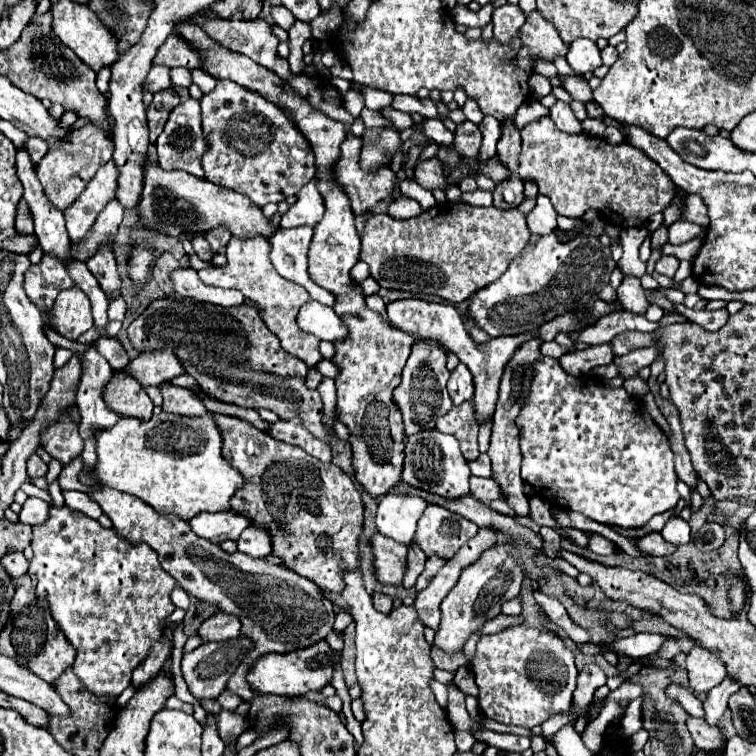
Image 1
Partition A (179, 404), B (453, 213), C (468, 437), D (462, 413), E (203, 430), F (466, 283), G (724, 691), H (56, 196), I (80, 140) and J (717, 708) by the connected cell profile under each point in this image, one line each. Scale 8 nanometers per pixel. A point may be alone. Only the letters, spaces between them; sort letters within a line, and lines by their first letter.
A
B F
C D
E
G J
H I

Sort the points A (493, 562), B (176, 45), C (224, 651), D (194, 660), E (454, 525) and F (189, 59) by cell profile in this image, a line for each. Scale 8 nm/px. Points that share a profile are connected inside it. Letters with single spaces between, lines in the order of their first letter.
A
B F
C D
E

